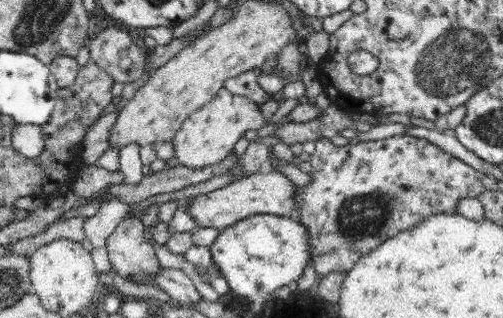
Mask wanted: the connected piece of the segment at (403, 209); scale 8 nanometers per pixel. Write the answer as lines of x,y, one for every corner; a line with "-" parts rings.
403,134
402,136
388,137
379,141
354,141
346,146
335,146
330,139
321,138
316,141
315,151
310,155
311,179
309,183
303,187
295,187
294,201
297,204
297,222
301,222
305,226
305,232
309,234
309,265
315,269
316,273
326,276
331,272
346,273
353,269
355,262
372,252
378,245
381,245
386,239
395,237
400,231
412,228
426,217
438,213
457,212
457,205
461,200
466,198
479,198
484,193
485,187
481,182
483,174
465,164
465,162
451,156
438,145
431,143
424,137
411,137

